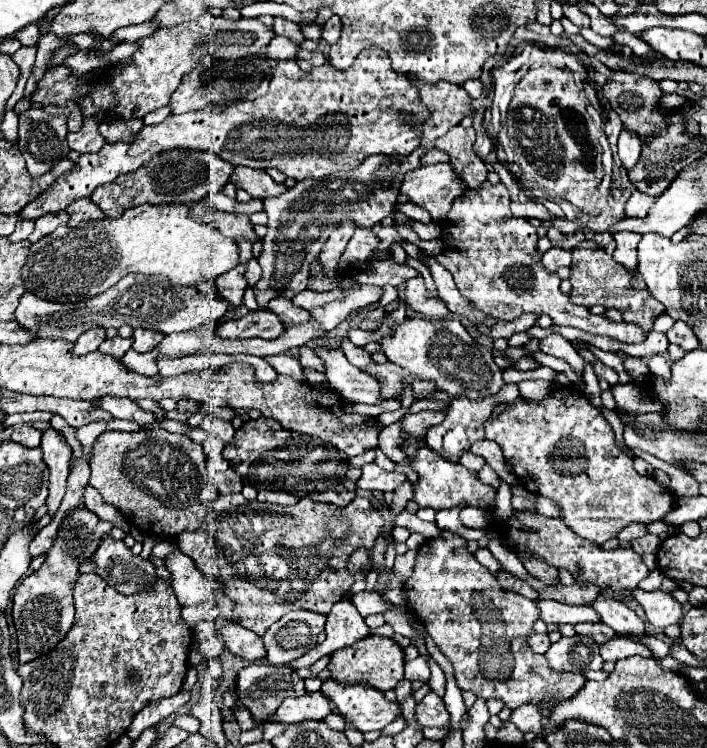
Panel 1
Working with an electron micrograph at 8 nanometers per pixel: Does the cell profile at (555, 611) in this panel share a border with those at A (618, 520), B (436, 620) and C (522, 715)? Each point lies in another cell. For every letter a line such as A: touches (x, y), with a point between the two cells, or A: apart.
A: apart
B: touches (538, 609)
C: apart

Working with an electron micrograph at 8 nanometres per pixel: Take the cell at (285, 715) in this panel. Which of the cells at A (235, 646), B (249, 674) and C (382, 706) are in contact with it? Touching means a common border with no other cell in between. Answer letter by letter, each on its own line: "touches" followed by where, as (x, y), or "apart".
A: apart
B: touches (283, 701)
C: touches (328, 699)

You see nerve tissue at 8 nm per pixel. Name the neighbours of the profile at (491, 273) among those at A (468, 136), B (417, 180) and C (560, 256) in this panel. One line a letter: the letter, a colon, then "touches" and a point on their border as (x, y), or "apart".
A: touches (476, 188)
B: touches (451, 206)
C: touches (545, 267)

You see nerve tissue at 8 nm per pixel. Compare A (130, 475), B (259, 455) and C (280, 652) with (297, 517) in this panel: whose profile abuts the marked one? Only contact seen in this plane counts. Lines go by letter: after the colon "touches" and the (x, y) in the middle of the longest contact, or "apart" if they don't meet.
A: touches (197, 529)
B: touches (327, 501)
C: touches (294, 609)

